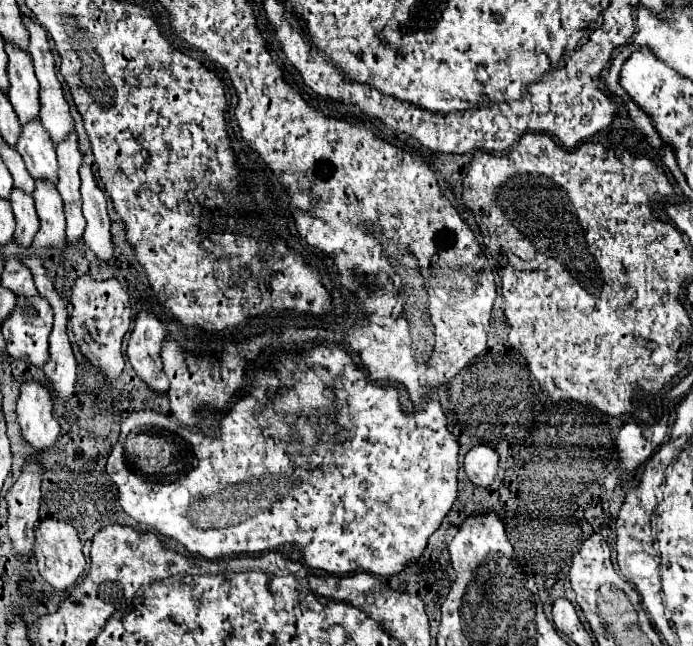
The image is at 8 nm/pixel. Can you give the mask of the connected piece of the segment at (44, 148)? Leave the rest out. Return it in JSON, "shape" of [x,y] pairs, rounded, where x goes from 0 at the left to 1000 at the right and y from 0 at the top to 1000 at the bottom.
{"shape":[[[58,187],[32,193],[32,206],[29,206],[23,231],[32,240],[40,265],[49,277],[66,277],[78,286],[84,283],[81,234],[78,234],[78,224],[75,224],[69,206],[61,200]]]}

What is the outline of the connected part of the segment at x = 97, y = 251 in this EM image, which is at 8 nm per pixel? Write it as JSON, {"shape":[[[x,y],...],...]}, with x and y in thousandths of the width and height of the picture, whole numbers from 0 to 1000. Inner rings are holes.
{"shape":[[[127,255],[115,259],[115,277],[118,277],[118,327],[127,342],[121,358],[124,382],[139,395],[144,407],[159,407],[165,401],[165,376],[159,367],[159,339],[153,330],[153,305],[147,293],[141,289],[141,280]]]}

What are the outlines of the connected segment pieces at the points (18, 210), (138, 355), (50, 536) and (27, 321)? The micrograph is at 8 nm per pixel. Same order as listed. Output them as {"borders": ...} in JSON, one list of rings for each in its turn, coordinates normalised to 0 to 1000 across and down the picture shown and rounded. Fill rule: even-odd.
{"borders":[[[[17,293],[14,314],[17,314],[20,336],[23,336],[20,370],[32,385],[40,385],[46,379],[49,364],[55,361],[55,351],[58,351],[55,333],[52,333],[52,324],[49,324],[49,308],[29,293]]],[[[202,485],[193,500],[193,512],[185,525],[182,550],[196,580],[214,596],[216,605],[237,611],[242,605],[242,587],[234,577],[234,537],[240,512],[237,503],[219,485]]],[[[63,803],[52,819],[52,841],[49,841],[49,862],[55,865],[58,890],[81,912],[95,915],[98,909],[110,906],[110,899],[124,884],[124,865],[118,859],[118,841],[113,834],[110,819],[101,810]]],[[[26,460],[23,481],[3,503],[12,546],[23,556],[46,562],[49,568],[63,568],[66,556],[72,556],[72,546],[69,546],[72,512],[75,512],[75,481],[72,481],[72,472],[61,460],[46,460],[46,463]]]]}

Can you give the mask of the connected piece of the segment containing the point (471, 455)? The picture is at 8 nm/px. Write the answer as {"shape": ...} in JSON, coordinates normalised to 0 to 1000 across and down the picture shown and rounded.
{"shape":[[[704,689],[681,692],[670,707],[670,732],[684,754],[707,754],[719,726],[719,701]]]}

